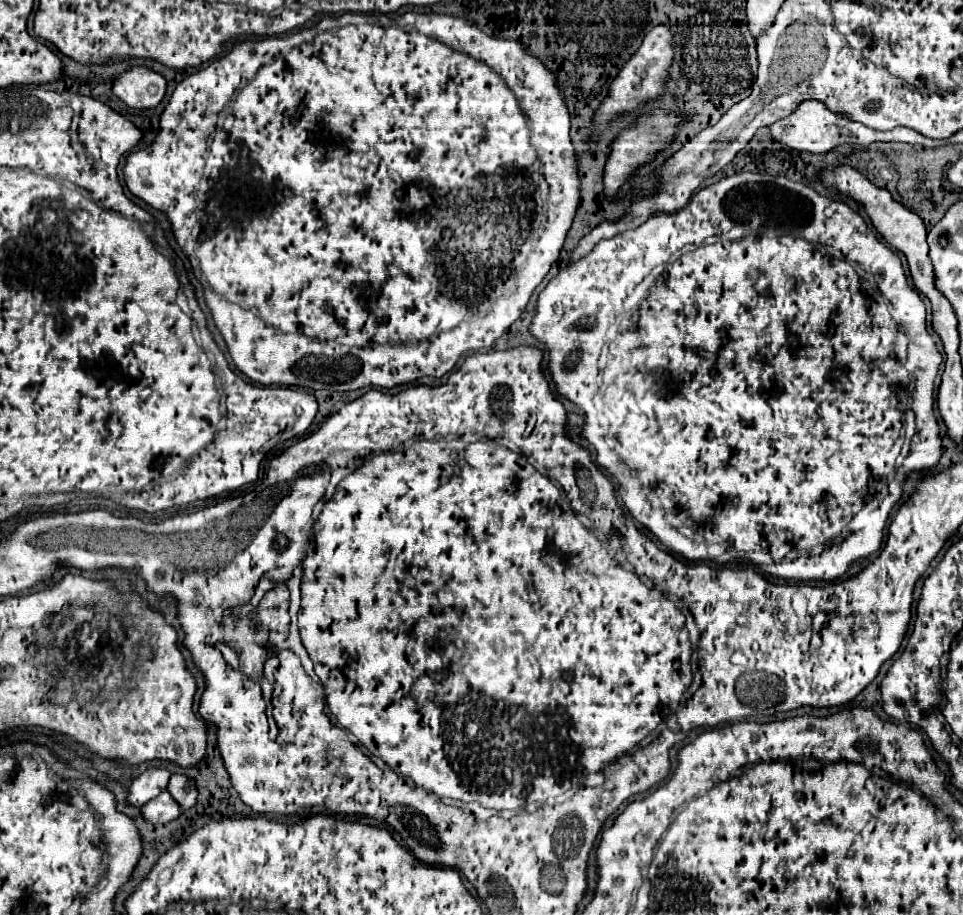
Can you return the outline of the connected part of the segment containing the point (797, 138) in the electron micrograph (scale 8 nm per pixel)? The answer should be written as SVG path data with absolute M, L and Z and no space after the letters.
M805 101L803 105L799 105L799 109L791 117L777 121L769 129L779 143L783 143L795 151L809 151L809 153L829 153L831 149L845 145L845 143L869 145L875 141L899 141L899 143L911 143L911 145L921 145L921 147L941 147L943 145L941 141L931 141L927 137L919 137L913 129L899 127L899 129L883 133L883 131L867 129L865 125L855 125L853 121L847 121L845 117L831 115L831 111L827 111L825 105L819 105L819 101Z

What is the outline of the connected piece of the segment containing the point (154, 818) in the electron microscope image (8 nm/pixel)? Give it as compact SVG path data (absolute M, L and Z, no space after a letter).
M165 791L157 795L153 801L149 801L147 805L143 805L141 815L151 823L169 823L181 815L181 809L179 805L175 805L175 801L171 801L169 793Z

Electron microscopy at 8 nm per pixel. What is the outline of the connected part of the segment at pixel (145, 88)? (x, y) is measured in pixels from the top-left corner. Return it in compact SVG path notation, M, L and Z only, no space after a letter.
M131 67L113 83L113 93L129 107L137 109L155 107L163 99L165 89L165 79L147 67Z

